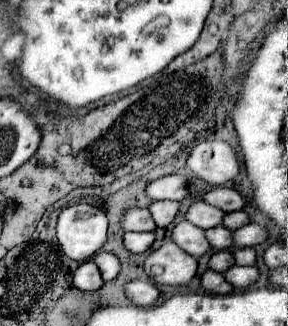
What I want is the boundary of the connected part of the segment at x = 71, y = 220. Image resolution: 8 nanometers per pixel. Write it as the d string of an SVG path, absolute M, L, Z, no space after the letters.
M91 204L67 206L57 220L57 240L63 254L85 262L101 250L107 238L107 216Z

